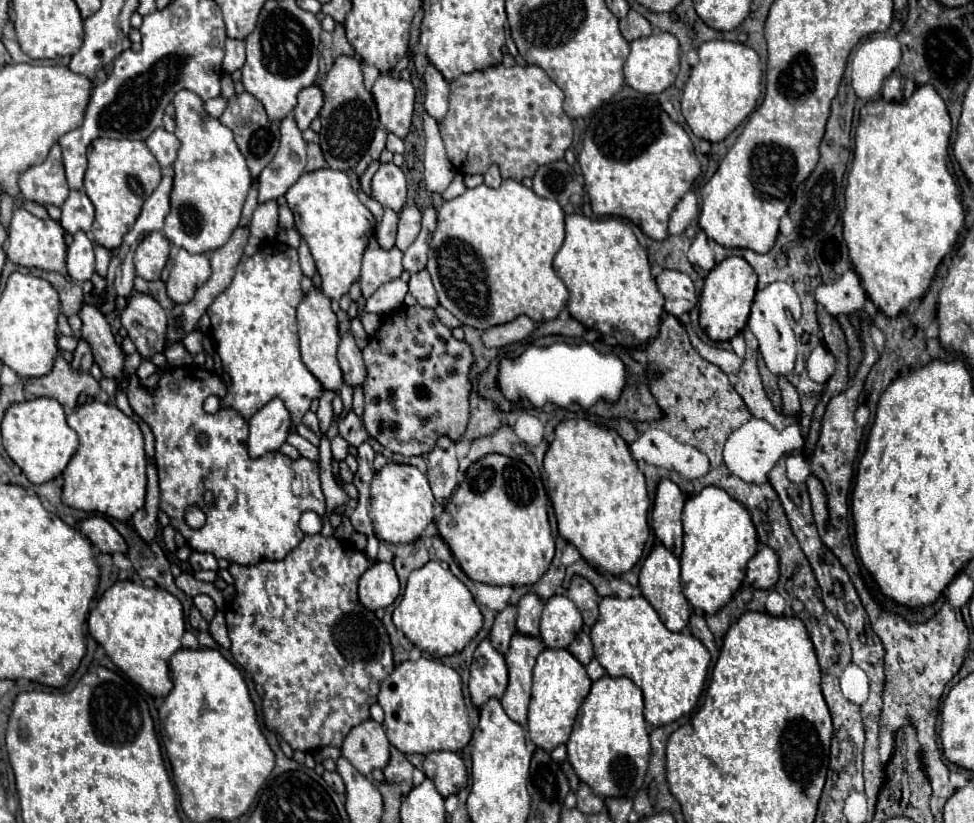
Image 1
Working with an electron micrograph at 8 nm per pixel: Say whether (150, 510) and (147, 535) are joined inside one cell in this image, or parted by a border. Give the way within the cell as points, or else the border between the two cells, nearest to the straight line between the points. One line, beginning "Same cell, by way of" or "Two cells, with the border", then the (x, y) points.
Same cell, by way of (147, 523)

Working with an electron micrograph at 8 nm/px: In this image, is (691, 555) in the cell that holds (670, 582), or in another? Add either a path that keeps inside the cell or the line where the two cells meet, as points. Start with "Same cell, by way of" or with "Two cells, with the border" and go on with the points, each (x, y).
Two cells, with the border (679, 558), (681, 566), (682, 593), (684, 594), (684, 597), (686, 597), (686, 599), (688, 600), (688, 603), (691, 605), (692, 611)

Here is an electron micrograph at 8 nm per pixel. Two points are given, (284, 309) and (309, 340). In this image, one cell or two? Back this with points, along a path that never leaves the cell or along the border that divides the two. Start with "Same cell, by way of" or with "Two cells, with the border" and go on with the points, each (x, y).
Two cells, with the border (304, 293), (302, 300), (297, 306), (299, 350), (304, 365), (306, 365), (316, 379), (320, 380), (325, 390)

